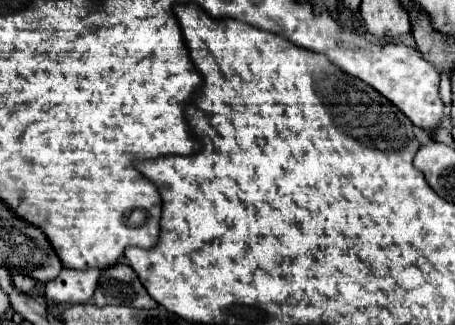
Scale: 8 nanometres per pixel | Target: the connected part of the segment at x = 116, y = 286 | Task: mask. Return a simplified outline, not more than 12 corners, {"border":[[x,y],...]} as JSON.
{"border":[[118,263],[102,271],[94,293],[98,307],[158,305],[134,269]]}

